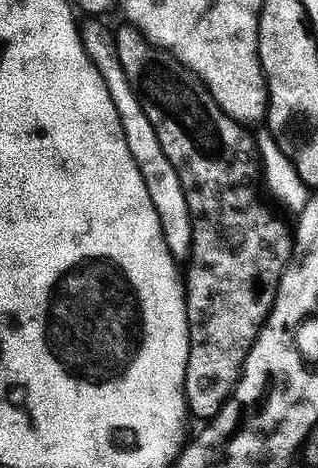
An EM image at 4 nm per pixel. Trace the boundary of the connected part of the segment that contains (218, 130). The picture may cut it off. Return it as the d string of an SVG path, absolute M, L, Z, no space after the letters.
M123 22L116 32L113 32L113 41L116 48L116 56L128 76L128 82L131 83L132 90L135 91L137 99L143 107L145 117L149 118L153 130L156 131L157 141L165 152L166 158L173 164L177 170L177 177L181 180L181 187L184 190L185 201L188 203L189 214L192 222L192 248L189 265L185 270L185 295L187 298L187 325L189 326L189 362L185 366L185 394L187 395L187 410L192 417L196 416L199 422L206 422L211 417L216 416L221 410L223 403L229 399L232 390L237 386L239 375L243 372L243 363L257 338L257 334L263 329L263 324L267 320L267 315L271 312L273 302L277 298L277 286L281 274L285 270L287 261L291 259L291 245L293 243L292 235L286 228L274 218L274 216L263 209L258 198L255 197L255 188L251 185L251 179L257 176L257 144L250 136L248 129L244 125L238 124L233 118L229 118L217 106L211 91L197 73L192 72L186 65L182 64L174 53L159 47L158 44L152 44L134 24Z

